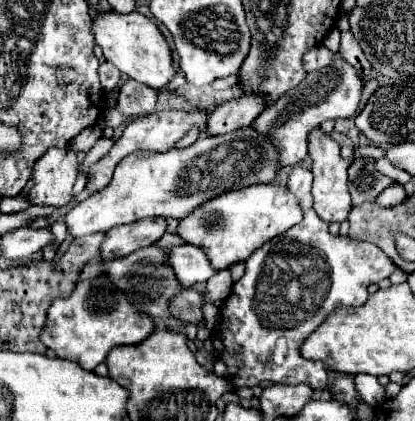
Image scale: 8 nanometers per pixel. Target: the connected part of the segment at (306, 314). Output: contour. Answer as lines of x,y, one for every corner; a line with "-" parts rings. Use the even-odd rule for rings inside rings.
293,166
287,178
287,188
299,198
305,218
289,228
287,232
275,236
259,250
255,250
245,262
245,274
239,282
233,284
231,294
221,304
221,318
215,330
215,336
223,342
223,352
219,360
225,362
225,378
233,388
257,386
261,382
279,382
279,384
307,384
313,390
327,388
327,370
321,362
305,360
299,354
303,340
339,306
361,306
367,300
367,286
371,282
381,282
389,278
397,268
381,248
369,242
355,242
351,238
331,236
329,224
325,224
313,210
311,196
313,174
303,166

